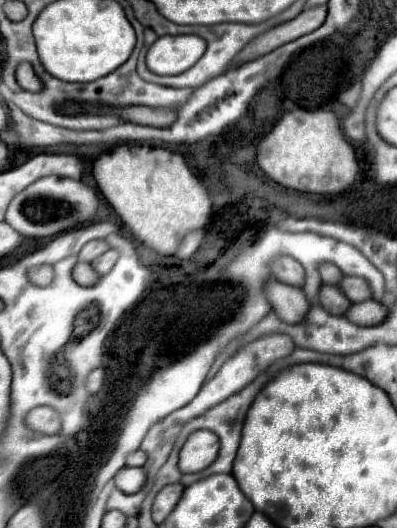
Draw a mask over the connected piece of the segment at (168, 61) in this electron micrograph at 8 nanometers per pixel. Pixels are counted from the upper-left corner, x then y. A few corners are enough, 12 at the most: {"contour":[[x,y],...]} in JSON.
{"contour":[[162,36],[148,54],[154,74],[182,74],[206,52],[200,36]]}

